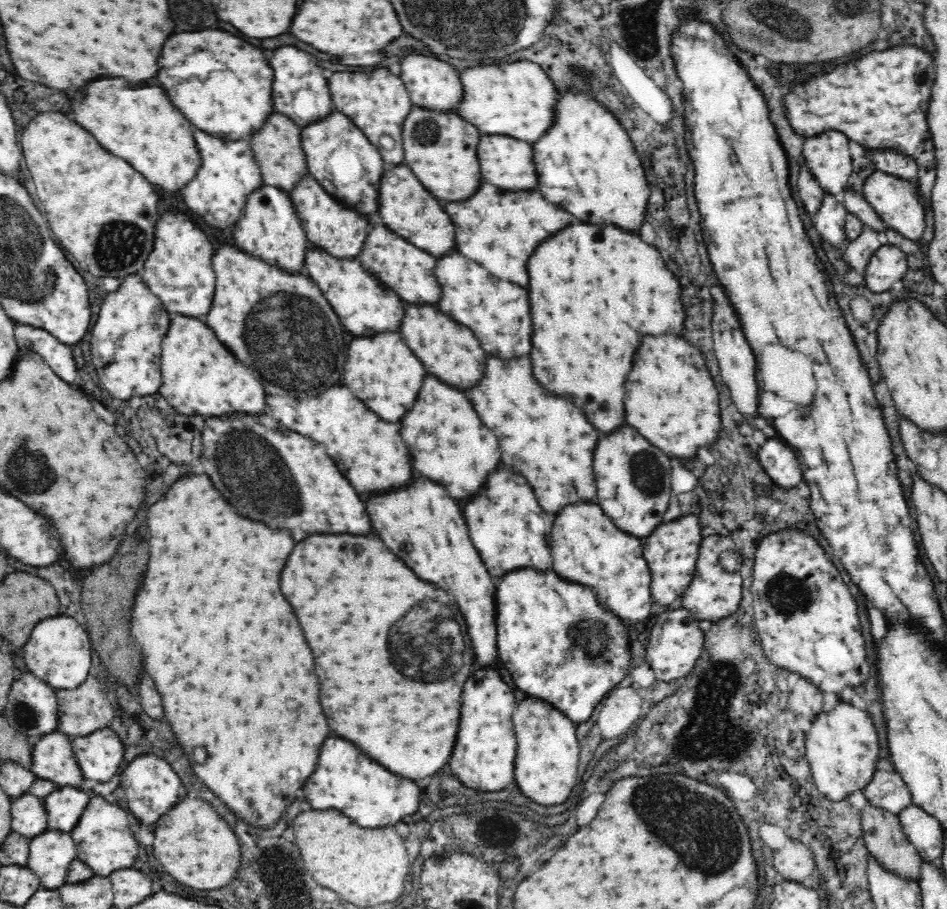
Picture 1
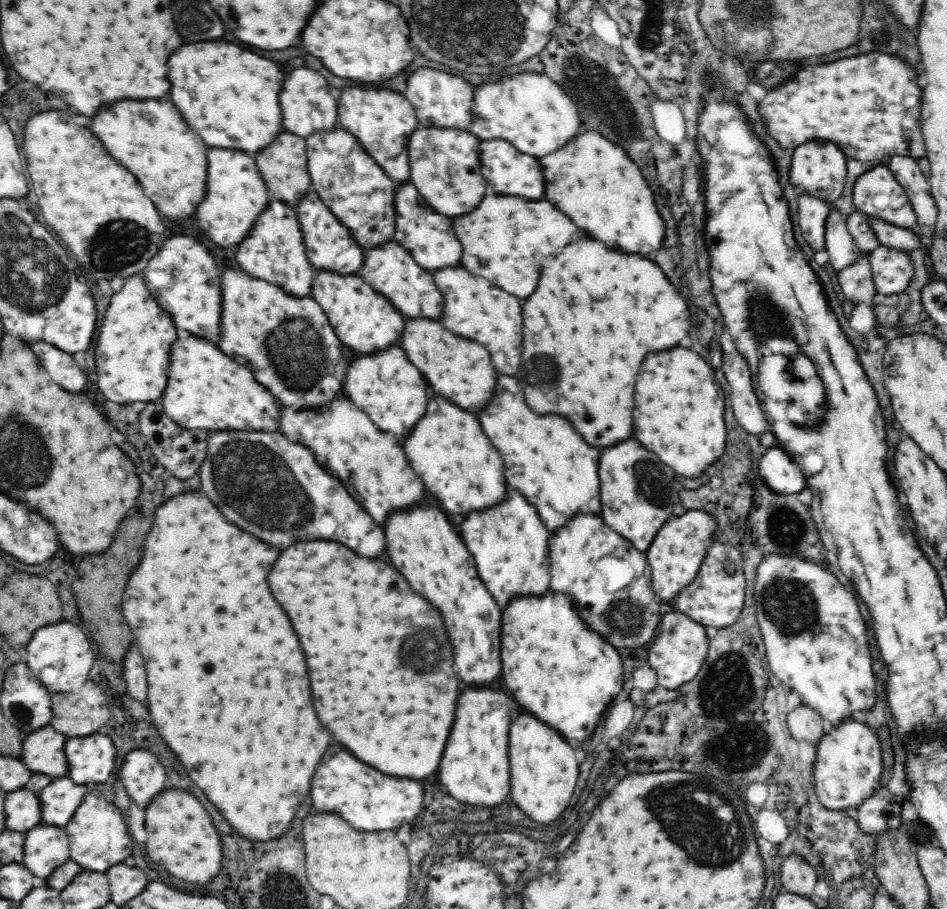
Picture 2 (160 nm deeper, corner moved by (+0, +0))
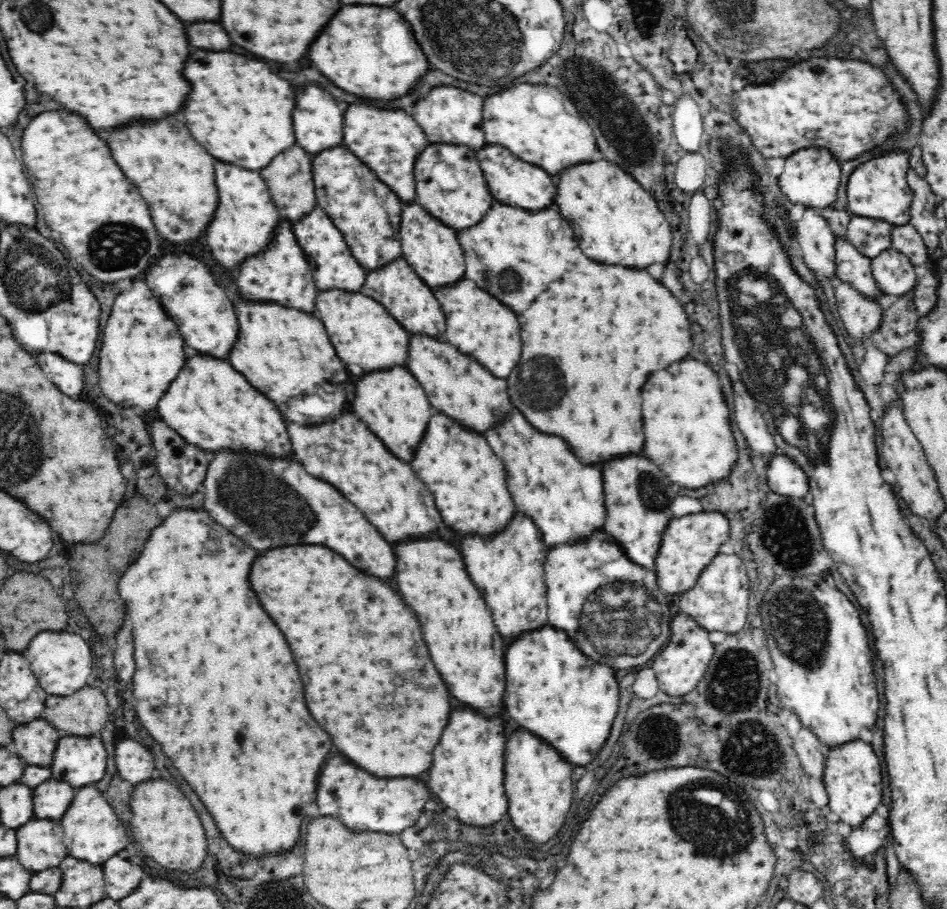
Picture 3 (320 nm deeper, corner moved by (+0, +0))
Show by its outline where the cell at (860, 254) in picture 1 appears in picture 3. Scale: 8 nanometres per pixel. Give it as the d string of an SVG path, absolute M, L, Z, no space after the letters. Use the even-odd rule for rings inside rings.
M838 282L834 288L838 315L846 334L866 345L870 342L871 334L880 325L884 308L859 294L850 284Z

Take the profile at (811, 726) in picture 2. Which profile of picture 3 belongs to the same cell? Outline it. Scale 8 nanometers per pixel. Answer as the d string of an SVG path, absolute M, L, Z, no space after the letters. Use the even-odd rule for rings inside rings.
M806 727L802 728L794 738L794 748L800 756L802 770L808 776L822 781L830 748L820 742L820 739Z

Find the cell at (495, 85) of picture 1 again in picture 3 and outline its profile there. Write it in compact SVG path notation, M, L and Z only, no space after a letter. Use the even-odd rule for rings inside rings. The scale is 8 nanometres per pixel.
M524 83L487 96L483 99L481 127L487 143L506 147L522 161L544 169L553 180L559 178L564 169L592 162L594 150L599 148L592 128L574 104L550 86Z

